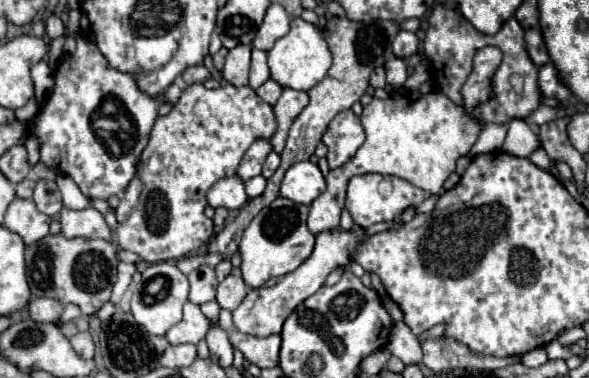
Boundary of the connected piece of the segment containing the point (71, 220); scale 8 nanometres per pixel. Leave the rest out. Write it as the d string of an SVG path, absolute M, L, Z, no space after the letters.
M63 207L59 213L59 223L61 223L63 237L67 237L67 239L83 237L83 239L113 241L111 229L107 227L103 215L93 207L87 207L83 211L73 211L73 209Z

